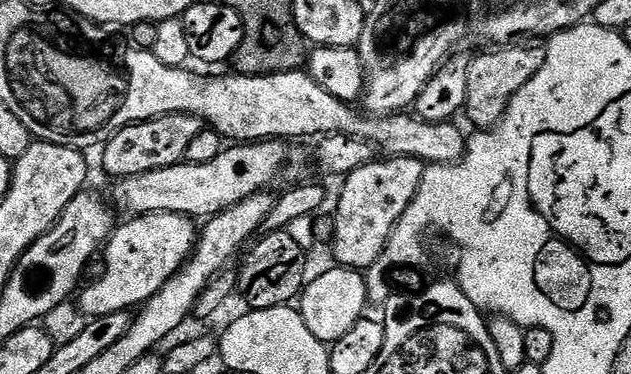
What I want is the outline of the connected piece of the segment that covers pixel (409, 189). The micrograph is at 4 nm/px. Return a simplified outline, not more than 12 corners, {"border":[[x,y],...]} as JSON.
{"border":[[415,157],[369,161],[341,182],[335,262],[366,271],[426,170]]}

